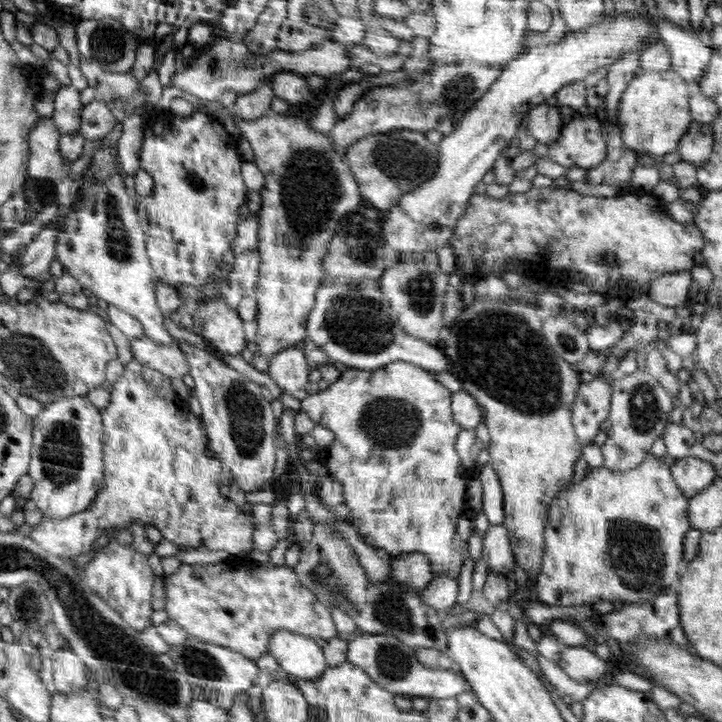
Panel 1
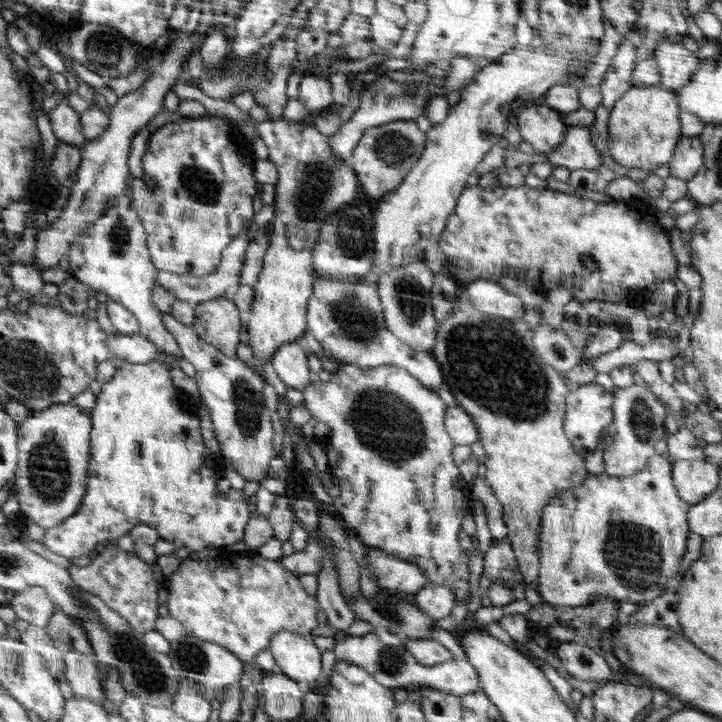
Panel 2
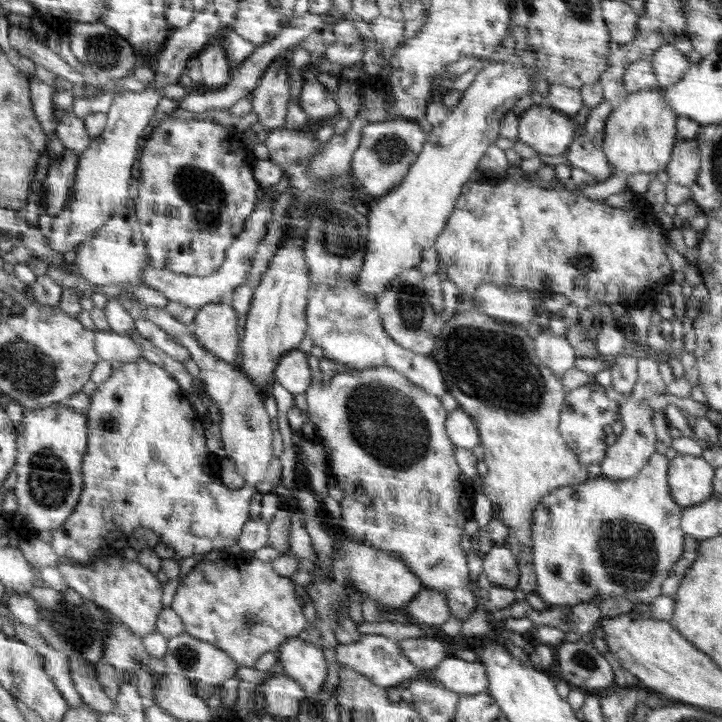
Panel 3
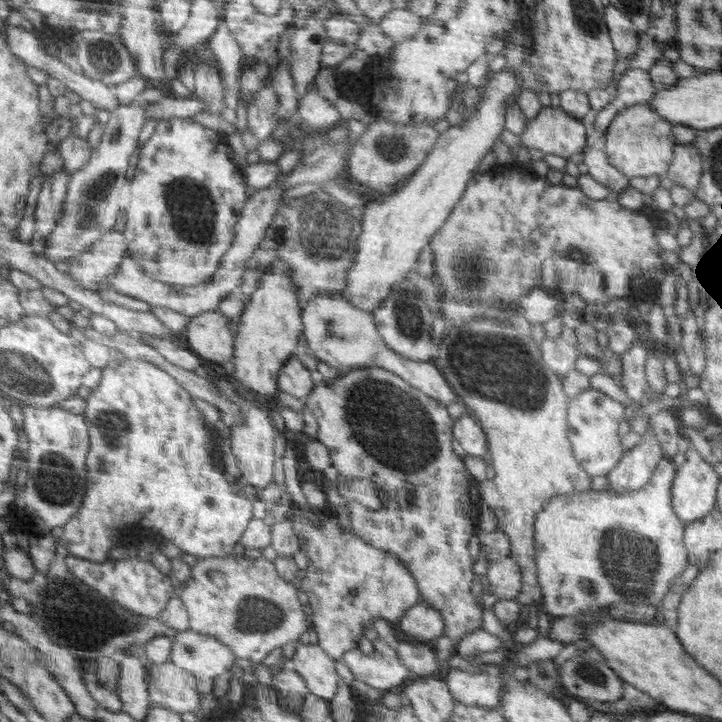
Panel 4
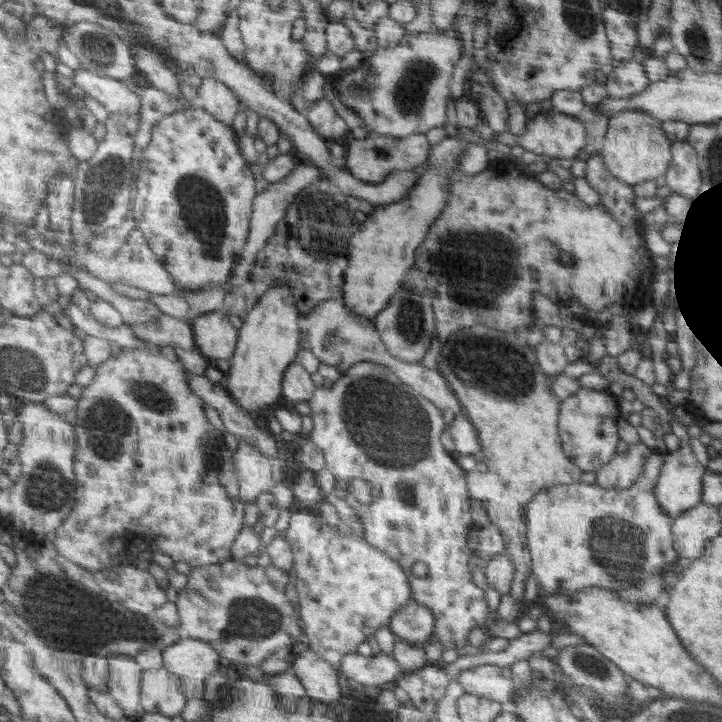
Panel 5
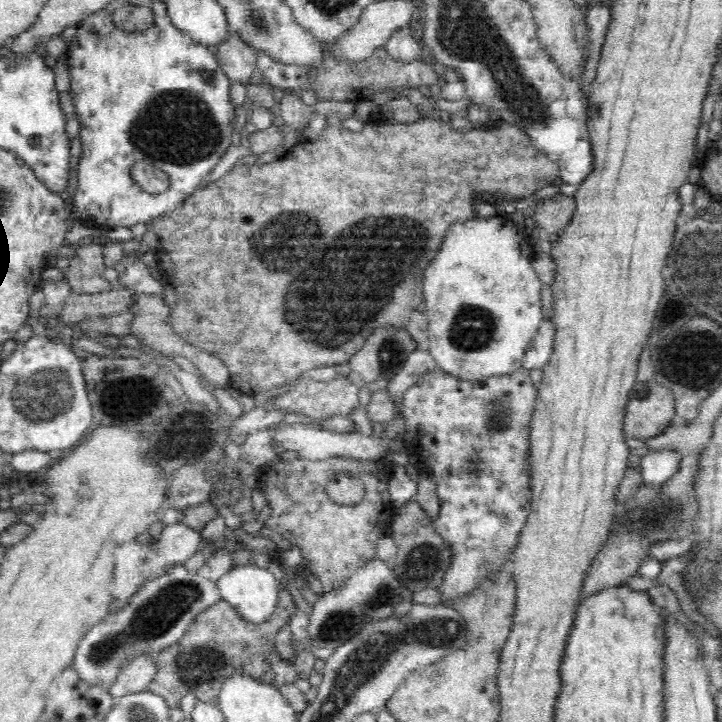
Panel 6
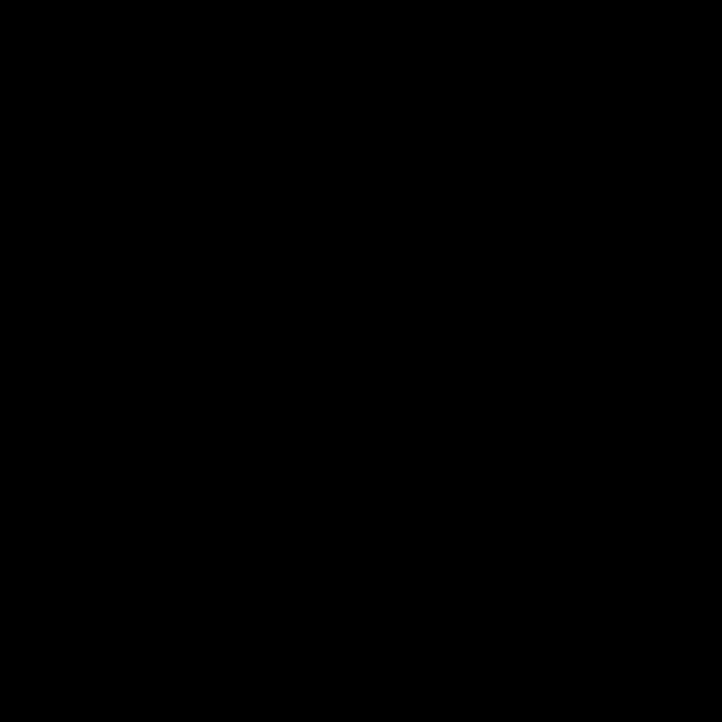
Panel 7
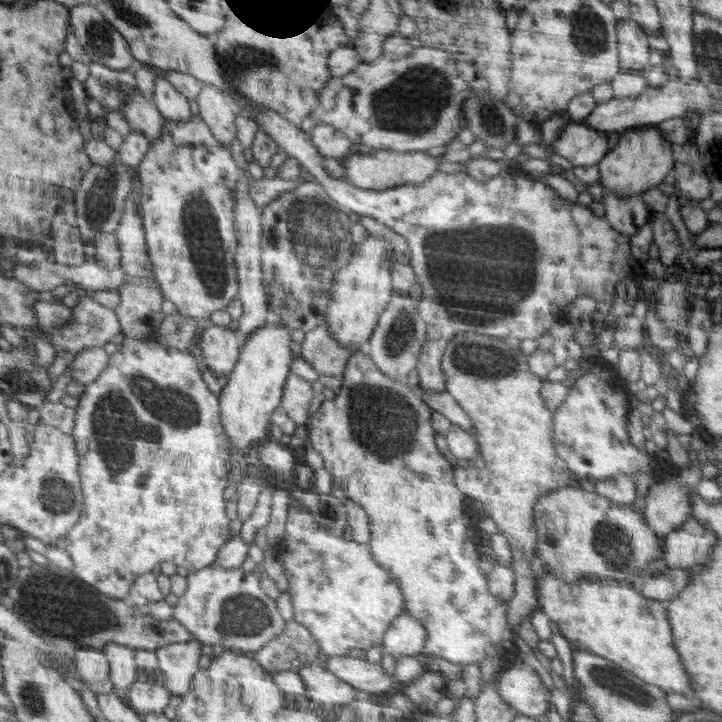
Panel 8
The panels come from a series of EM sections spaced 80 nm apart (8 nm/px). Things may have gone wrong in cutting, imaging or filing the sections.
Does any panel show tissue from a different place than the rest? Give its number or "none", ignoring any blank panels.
6

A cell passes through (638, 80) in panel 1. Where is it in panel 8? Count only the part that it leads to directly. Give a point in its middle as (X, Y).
(643, 159)

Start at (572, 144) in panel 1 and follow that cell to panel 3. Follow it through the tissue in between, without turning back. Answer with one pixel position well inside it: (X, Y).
(582, 154)

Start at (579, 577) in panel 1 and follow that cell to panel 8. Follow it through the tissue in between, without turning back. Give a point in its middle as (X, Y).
(582, 536)

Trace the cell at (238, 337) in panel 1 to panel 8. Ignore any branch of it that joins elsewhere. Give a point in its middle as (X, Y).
(219, 349)

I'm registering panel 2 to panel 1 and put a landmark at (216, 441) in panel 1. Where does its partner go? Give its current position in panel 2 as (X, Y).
(215, 429)

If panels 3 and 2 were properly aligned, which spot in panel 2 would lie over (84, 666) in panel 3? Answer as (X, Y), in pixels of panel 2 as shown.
(84, 666)

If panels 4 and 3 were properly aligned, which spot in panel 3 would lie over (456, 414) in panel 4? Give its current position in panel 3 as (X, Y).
(450, 411)

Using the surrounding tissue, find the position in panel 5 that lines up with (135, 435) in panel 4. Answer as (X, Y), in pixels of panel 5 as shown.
(130, 437)

